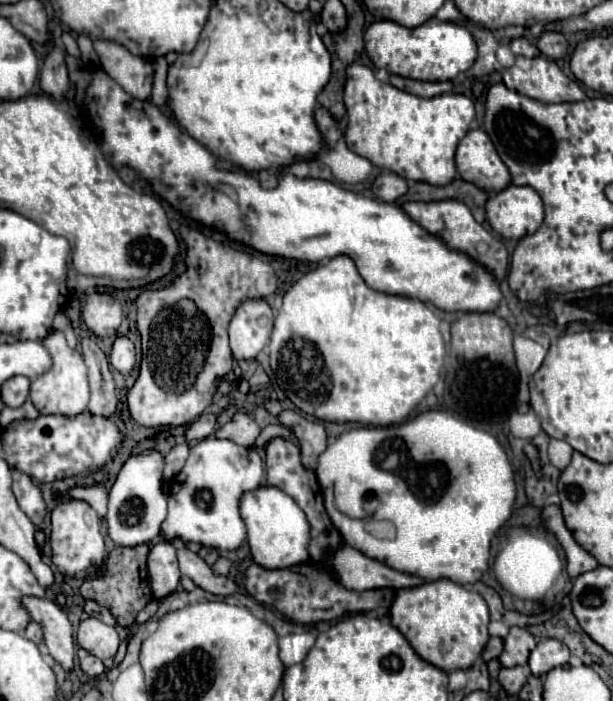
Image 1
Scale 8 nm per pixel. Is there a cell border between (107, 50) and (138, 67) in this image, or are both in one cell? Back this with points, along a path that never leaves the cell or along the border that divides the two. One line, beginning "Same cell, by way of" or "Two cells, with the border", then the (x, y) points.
Same cell, by way of (124, 54)

